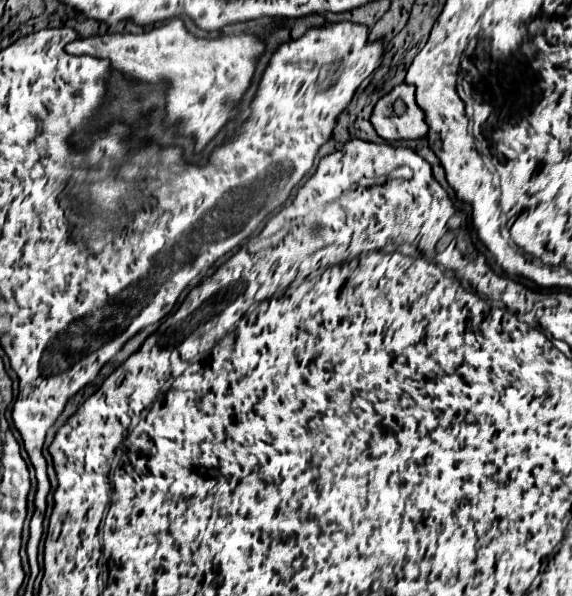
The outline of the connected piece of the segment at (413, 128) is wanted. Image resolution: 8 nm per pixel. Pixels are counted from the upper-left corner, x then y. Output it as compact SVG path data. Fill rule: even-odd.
M400 84L378 100L372 114L372 124L388 142L414 140L428 134L424 112L416 106L414 88L410 84Z

